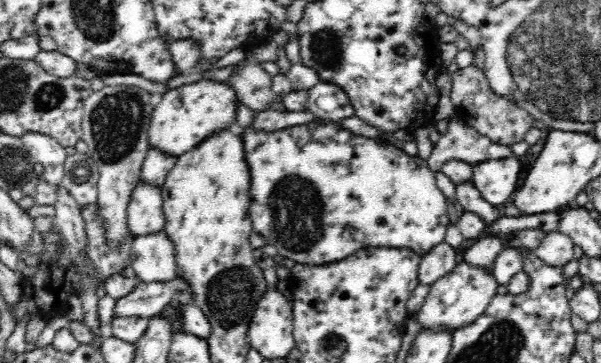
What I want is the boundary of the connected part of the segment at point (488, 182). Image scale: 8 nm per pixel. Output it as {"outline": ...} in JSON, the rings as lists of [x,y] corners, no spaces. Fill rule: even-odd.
{"outline":[[[517,156],[473,164],[472,183],[493,205],[507,203],[517,191],[521,163]]]}

